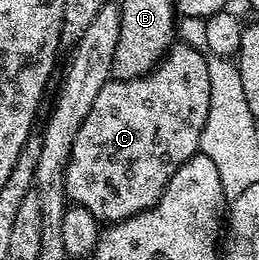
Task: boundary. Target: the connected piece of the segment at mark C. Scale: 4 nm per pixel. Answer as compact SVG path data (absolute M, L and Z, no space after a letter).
M181 41L171 46L164 59L146 75L137 76L131 80L110 78L109 82L103 85L103 89L99 89L99 97L95 97L95 105L91 105L91 113L87 113L87 121L83 121L83 125L79 125L79 133L75 133L75 145L71 145L71 157L65 170L65 193L68 202L87 209L105 225L118 223L127 217L135 217L155 206L163 193L163 189L171 181L173 174L192 155L198 154L201 146L203 125L207 125L207 109L211 109L211 73L207 73L208 64L209 59L198 48L190 47L188 43Z

